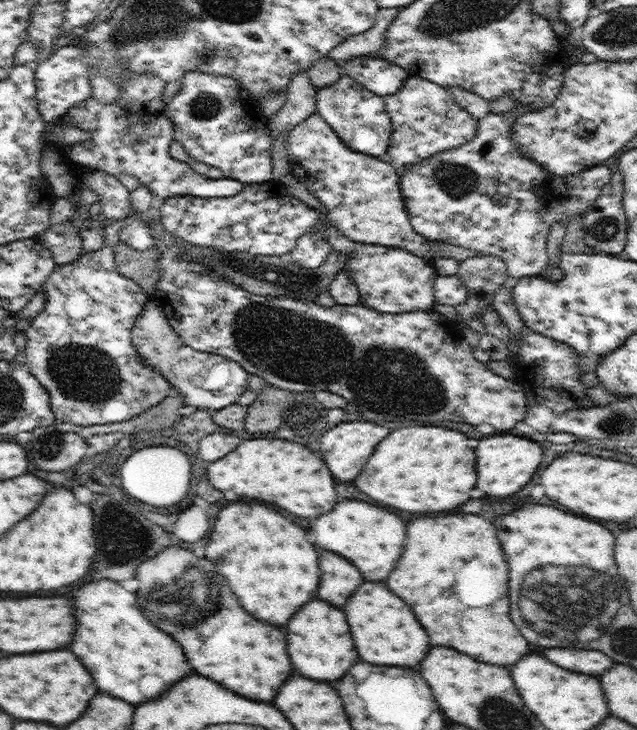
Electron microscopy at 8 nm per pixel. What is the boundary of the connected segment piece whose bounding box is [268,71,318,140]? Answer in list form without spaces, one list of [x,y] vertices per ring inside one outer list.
[[[306,71],[296,74],[286,88],[286,101],[282,108],[269,119],[268,133],[272,140],[278,135],[289,133],[316,113],[316,89]]]

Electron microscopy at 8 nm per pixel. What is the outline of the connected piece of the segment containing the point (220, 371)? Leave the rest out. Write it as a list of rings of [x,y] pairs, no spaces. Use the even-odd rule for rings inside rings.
[[[149,300],[131,330],[132,343],[143,361],[166,377],[188,406],[215,412],[237,402],[249,389],[249,376],[244,367],[219,354],[202,352],[182,342],[156,301]]]

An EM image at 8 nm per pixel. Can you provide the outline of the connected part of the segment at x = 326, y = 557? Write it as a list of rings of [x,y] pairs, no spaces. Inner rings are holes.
[[[328,550],[320,552],[320,570],[322,576],[318,596],[334,606],[344,606],[348,598],[354,594],[354,590],[364,582],[356,566]]]

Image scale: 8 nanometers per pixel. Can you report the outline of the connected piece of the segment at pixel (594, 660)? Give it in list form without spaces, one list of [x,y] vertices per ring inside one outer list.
[[[548,648],[542,652],[550,662],[572,670],[572,672],[582,672],[582,674],[604,674],[614,662],[606,654],[598,650],[560,650],[560,648]]]

